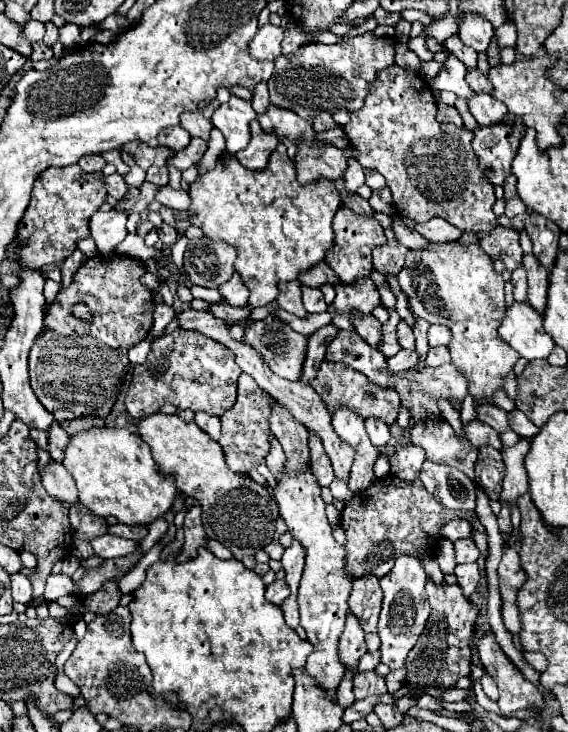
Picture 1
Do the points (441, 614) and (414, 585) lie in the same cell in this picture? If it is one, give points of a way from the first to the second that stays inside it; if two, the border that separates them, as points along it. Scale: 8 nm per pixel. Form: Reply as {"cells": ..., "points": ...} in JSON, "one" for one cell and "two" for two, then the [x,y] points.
{"cells":"two","points":[[405,667],[408,654],[416,646],[418,638],[422,635],[431,614],[431,606],[425,589],[428,578]]}

